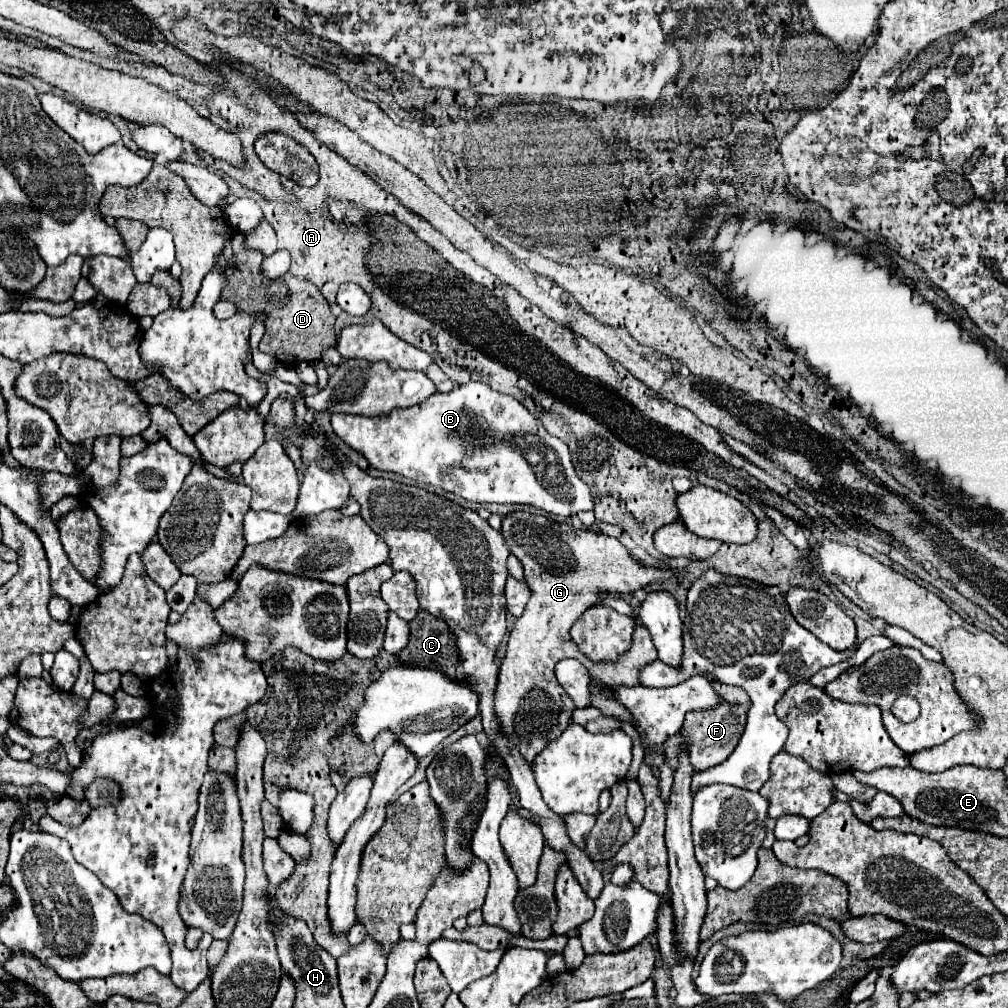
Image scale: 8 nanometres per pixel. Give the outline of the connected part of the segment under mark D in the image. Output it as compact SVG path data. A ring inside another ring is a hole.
M237 232L233 236L233 250L235 258L225 260L223 254L217 258L217 264L223 268L223 274L227 276L227 288L223 290L221 300L231 300L239 312L249 314L265 314L265 336L259 344L261 352L275 356L279 362L315 362L321 358L321 352L325 348L335 346L335 316L329 310L327 300L321 296L319 288L311 284L309 280L295 278L293 274L285 274L281 278L265 278L259 270L259 264L263 262L261 252L247 250L243 246L243 234ZM243 266L251 266L249 270L249 282L239 276L239 282L235 282L235 274L241 272Z

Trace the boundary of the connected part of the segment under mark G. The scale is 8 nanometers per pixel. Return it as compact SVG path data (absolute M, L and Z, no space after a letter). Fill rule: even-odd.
M513 512L503 518L501 534L507 542L507 548L517 556L525 568L525 582L531 590L531 598L525 606L521 618L517 618L511 634L503 666L499 670L499 682L495 690L495 712L501 722L503 734L517 744L527 762L531 762L549 740L555 740L571 722L571 712L575 708L573 700L567 698L561 684L553 678L553 668L563 658L577 658L583 666L589 668L589 658L579 652L569 630L581 614L599 602L599 594L631 594L635 590L645 590L651 584L677 580L679 584L687 578L687 570L669 570L645 566L631 556L631 552L617 540L591 530L575 530L569 524L557 524L545 516L535 516L529 512Z

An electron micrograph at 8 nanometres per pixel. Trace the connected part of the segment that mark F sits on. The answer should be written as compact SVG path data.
M717 682L715 690L721 694L721 698L725 698L721 708L688 711L683 728L681 728L681 732L689 736L689 756L691 756L691 766L695 772L717 766L731 756L731 752L735 750L735 746L743 734L747 710L751 706L749 700L745 700L745 702L739 700L739 688L735 688L735 686L723 686L721 682Z

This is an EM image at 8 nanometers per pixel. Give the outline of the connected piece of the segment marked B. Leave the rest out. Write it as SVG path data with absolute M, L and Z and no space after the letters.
M485 382L461 384L449 394L431 394L417 406L393 408L389 414L381 414L375 418L333 414L331 426L333 432L349 448L363 454L373 468L439 486L469 502L529 504L563 518L595 508L589 486L581 486L581 480L575 474L567 444L559 438L553 438L543 428L543 424L533 418L527 408L521 406L515 398L491 390Z

